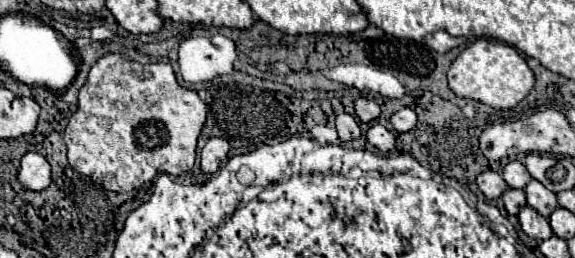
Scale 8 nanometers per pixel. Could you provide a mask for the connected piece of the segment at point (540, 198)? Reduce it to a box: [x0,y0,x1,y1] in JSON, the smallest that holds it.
[525,180,559,218]

